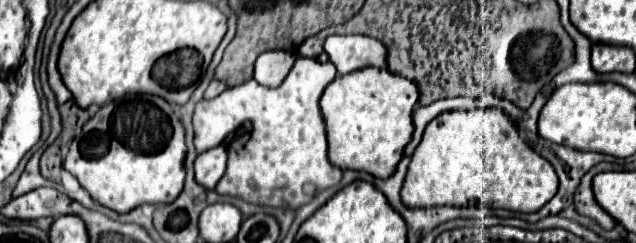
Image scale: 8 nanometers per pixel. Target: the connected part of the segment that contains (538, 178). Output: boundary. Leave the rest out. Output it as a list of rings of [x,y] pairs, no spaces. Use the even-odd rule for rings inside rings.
[[[500,108],[456,110],[442,112],[424,130],[422,142],[416,148],[408,166],[408,176],[400,192],[410,208],[422,206],[488,206],[514,212],[538,212],[558,192],[558,176],[552,164],[536,154],[520,136],[518,124]]]

